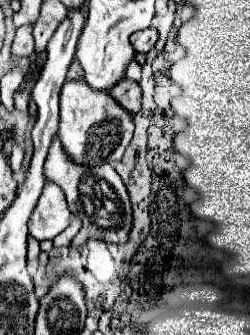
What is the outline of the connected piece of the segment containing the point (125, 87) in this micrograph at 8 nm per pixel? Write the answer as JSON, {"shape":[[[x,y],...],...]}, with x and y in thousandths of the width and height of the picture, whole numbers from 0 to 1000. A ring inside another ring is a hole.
{"shape":[[[488,239],[488,245],[472,245],[472,251],[440,269],[440,287],[448,287],[480,316],[496,316],[496,328],[520,328],[528,346],[560,328],[568,269],[560,269],[560,257],[552,257],[544,245],[528,245],[528,239]]]}

